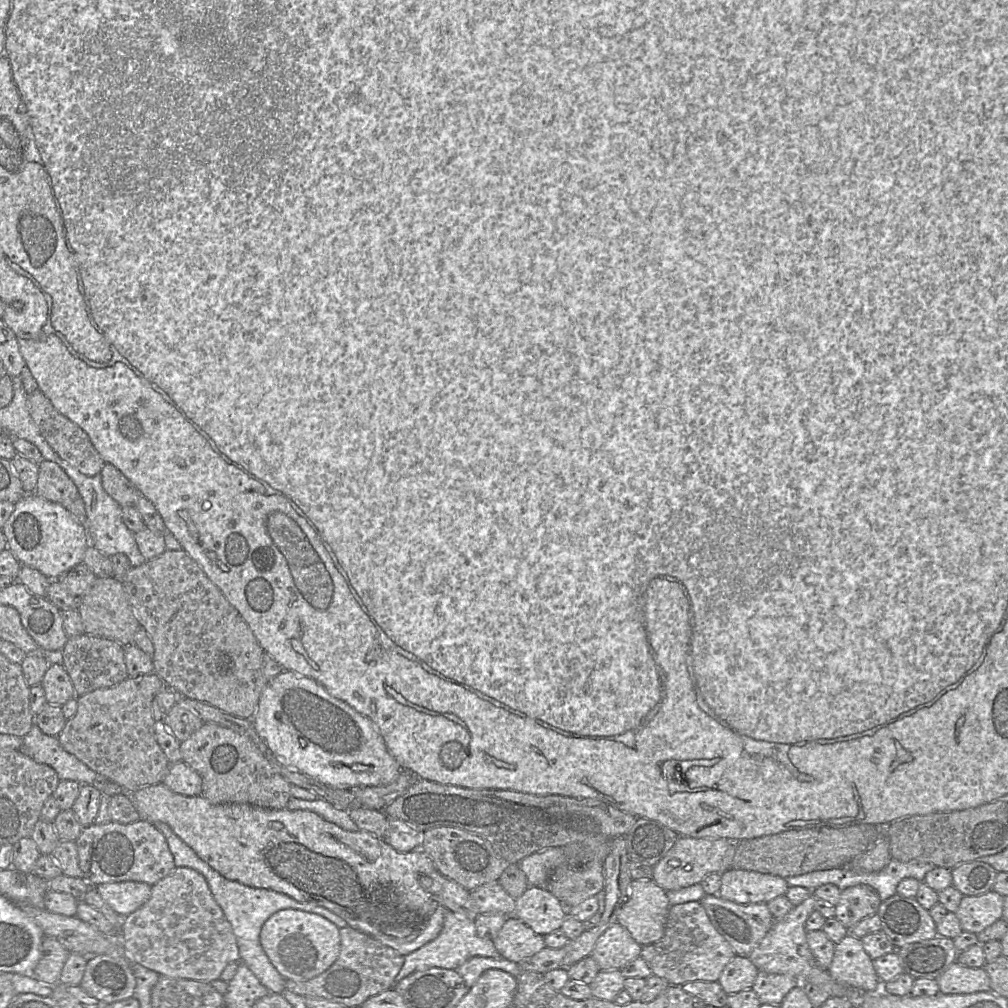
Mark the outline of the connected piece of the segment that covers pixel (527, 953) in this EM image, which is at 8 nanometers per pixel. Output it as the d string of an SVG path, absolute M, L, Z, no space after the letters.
M515 915L507 917L493 938L493 944L502 958L517 964L546 947L543 936L535 933Z

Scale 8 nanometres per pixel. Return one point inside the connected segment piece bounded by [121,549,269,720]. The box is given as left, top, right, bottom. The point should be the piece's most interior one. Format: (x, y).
(203, 649)

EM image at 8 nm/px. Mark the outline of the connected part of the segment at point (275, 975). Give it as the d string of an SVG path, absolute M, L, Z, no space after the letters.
M155 822L152 824L165 837L169 850L173 855L175 866L194 869L204 876L213 898L232 926L239 949L240 963L244 963L254 973L261 984L271 992L282 993L286 983L286 979L273 966L260 943L261 928L272 914L282 909L297 909L318 914L334 923L338 928L348 926L344 919L324 907L309 902L299 902L285 894L270 889L255 888L226 879L200 859L189 846L175 835L166 823Z

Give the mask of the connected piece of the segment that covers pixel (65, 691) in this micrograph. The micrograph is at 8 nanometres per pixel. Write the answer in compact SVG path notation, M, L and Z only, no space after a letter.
M50 664L41 681L46 702L63 706L76 697L73 683L62 664Z

